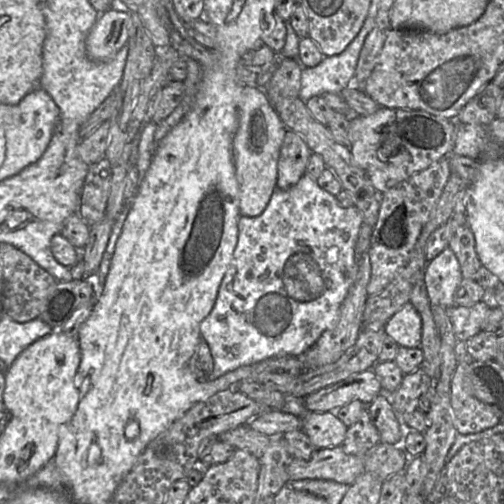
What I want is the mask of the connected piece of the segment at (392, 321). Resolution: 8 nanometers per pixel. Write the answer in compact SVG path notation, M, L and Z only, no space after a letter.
M411 302L406 303L389 319L385 325L385 333L390 336L398 346L421 348L422 320Z

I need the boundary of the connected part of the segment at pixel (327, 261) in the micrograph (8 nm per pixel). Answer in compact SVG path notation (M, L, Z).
M307 171L293 187L287 190L276 187L260 216L239 218L238 242L232 260L219 286L215 305L199 328L214 362L207 381L266 359L301 356L323 332L337 325L341 305L359 269L355 247L362 224L361 212L355 206L341 207L336 196L321 189Z

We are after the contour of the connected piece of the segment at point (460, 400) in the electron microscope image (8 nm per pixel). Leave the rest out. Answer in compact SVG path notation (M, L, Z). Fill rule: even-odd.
M470 362L458 363L451 380L453 424L457 432L462 435L481 432L496 426L501 421L489 405L466 390L466 367Z

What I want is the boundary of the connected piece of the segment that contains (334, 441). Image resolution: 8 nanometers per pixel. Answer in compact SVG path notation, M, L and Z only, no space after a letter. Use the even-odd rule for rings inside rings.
M332 412L308 413L301 430L316 449L341 446L348 428Z

